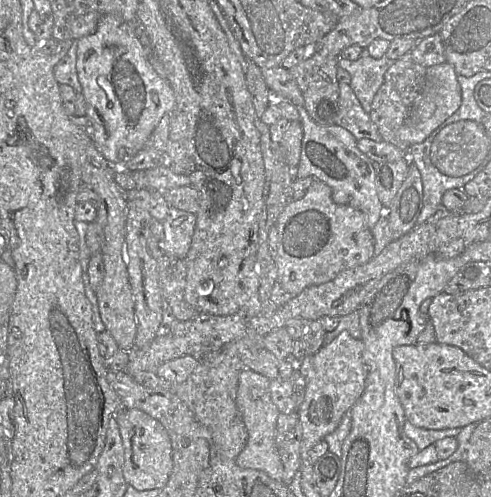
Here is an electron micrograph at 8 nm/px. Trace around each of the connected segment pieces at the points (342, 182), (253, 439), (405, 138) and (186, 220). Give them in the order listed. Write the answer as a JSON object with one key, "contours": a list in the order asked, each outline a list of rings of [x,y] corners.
{"contours":[[[[304,106],[296,107],[303,127],[303,139],[300,161],[296,169],[294,169],[294,178],[315,177],[324,182],[332,189],[332,199],[336,204],[348,205],[359,209],[366,218],[367,226],[370,229],[373,228],[382,216],[382,213],[386,213],[388,207],[384,207],[378,197],[375,183],[376,173],[372,161],[358,149],[357,139],[348,130],[337,124],[321,126],[312,120]]],[[[249,369],[239,375],[236,395],[236,406],[241,414],[248,433],[245,448],[236,458],[241,468],[255,469],[265,472],[275,480],[283,480],[284,467],[276,447],[277,419],[280,411],[274,404],[269,390],[271,379]]],[[[444,62],[427,67],[424,89],[415,100],[408,118],[398,129],[398,139],[411,145],[423,142],[459,109],[461,98],[461,87],[457,80],[457,73],[451,64]]],[[[170,207],[162,225],[164,238],[159,246],[163,253],[176,259],[185,259],[195,231],[196,215]]]]}

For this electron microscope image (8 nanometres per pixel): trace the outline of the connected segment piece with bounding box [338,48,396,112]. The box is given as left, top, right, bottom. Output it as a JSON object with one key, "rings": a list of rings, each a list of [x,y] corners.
{"rings":[[[367,48],[357,60],[338,58],[338,66],[351,76],[350,87],[366,112],[370,112],[373,98],[381,86],[384,75],[396,60],[386,55],[376,59],[369,55]]]}

